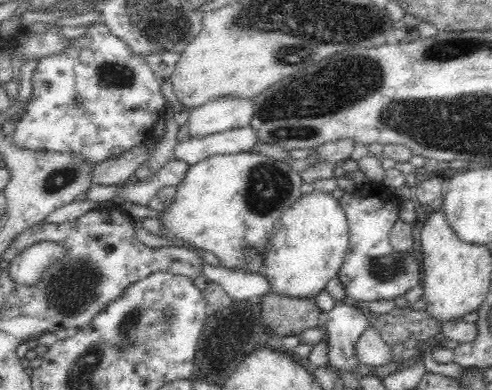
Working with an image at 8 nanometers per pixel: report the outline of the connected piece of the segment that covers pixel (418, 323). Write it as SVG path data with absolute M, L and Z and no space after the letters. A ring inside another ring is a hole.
M397 308L383 315L371 313L369 326L379 331L384 343L391 349L392 360L407 361L417 354L417 344L427 342L441 330L440 321L426 311Z

